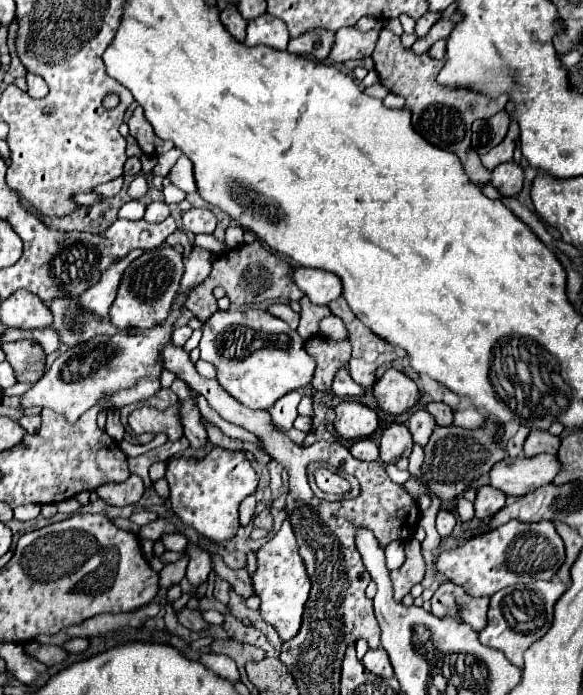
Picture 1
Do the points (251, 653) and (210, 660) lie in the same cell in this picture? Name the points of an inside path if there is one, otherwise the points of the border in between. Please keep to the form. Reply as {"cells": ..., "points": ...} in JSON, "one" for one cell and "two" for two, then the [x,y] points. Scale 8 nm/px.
{"cells":"two","points":[[212,652],[228,655],[229,657],[231,657],[231,659],[234,659],[236,661],[238,670],[240,671]]}

